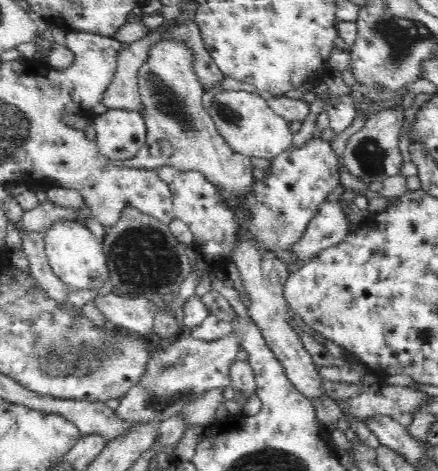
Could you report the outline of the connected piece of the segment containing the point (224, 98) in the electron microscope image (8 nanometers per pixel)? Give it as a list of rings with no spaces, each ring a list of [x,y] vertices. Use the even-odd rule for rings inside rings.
[[[224,90],[214,96],[207,112],[233,150],[246,156],[272,158],[292,146],[289,121],[276,114],[262,96],[246,90]]]

